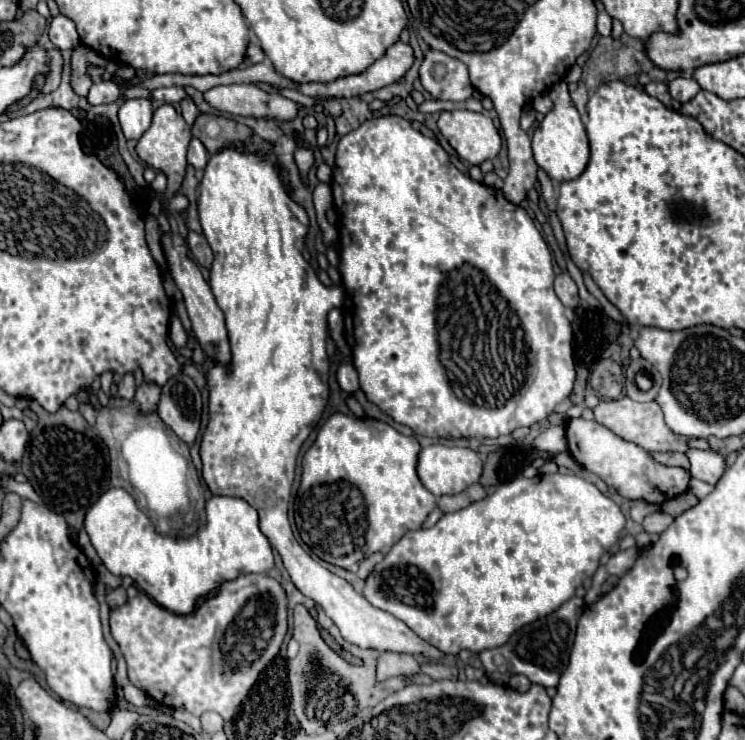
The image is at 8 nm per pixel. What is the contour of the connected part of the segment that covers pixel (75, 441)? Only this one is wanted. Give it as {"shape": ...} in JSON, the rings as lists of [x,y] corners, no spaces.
{"shape":[[[36,400],[30,408],[38,414],[38,424],[30,432],[26,452],[22,456],[22,474],[46,500],[46,506],[66,518],[66,522],[80,530],[88,508],[110,488],[110,458],[106,444],[92,432],[78,410],[62,406],[58,412],[46,412]]]}

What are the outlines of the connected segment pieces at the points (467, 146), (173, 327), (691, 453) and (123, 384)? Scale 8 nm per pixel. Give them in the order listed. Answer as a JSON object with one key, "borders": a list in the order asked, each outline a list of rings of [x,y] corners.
{"borders":[[[[442,112],[438,118],[438,128],[450,146],[458,152],[458,156],[470,164],[492,160],[502,148],[502,136],[492,124],[492,118],[478,112]]],[[[174,310],[174,314],[172,314],[172,322],[170,322],[170,332],[168,332],[168,336],[170,336],[170,340],[174,342],[176,348],[186,346],[188,336],[186,336],[186,330],[184,330],[184,326],[182,326],[182,322],[180,322],[180,318],[178,318],[178,314],[176,314],[176,310]]],[[[692,448],[686,454],[690,458],[690,474],[702,482],[716,484],[720,476],[726,472],[726,458],[712,450],[698,450]]],[[[124,374],[122,376],[122,380],[120,380],[120,384],[118,384],[118,394],[122,396],[122,398],[128,398],[128,400],[132,400],[134,398],[134,390],[136,390],[136,382],[134,382],[134,374]]]]}

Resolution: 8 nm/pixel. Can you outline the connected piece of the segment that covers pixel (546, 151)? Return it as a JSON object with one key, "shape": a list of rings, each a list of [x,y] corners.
{"shape":[[[560,82],[550,90],[550,98],[554,102],[554,108],[544,116],[544,120],[538,124],[538,128],[532,134],[532,152],[534,160],[540,168],[546,170],[546,174],[552,180],[564,182],[578,178],[584,172],[584,166],[588,164],[590,158],[590,148],[588,148],[588,138],[586,138],[586,128],[580,120],[580,114],[576,106],[570,100],[568,94],[568,84]]]}

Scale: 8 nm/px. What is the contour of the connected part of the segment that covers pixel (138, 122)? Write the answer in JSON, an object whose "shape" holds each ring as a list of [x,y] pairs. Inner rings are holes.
{"shape":[[[134,98],[134,100],[126,100],[120,110],[118,110],[118,120],[122,126],[122,132],[126,136],[126,140],[134,138],[138,140],[152,122],[152,106],[148,98]]]}

